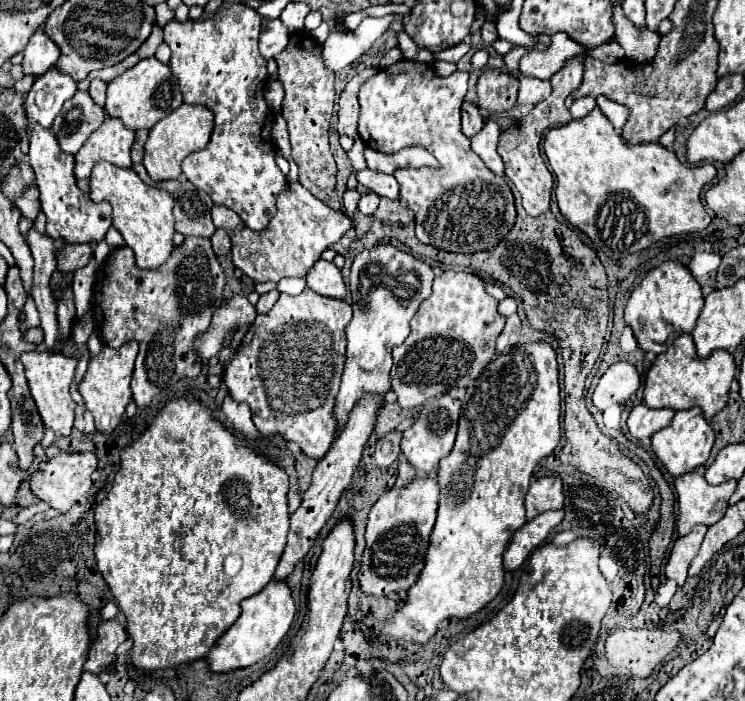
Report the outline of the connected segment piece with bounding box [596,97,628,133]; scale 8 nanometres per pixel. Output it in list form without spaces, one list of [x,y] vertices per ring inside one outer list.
[[[598,97],[596,103],[598,103],[598,107],[602,109],[602,113],[610,119],[610,123],[614,125],[614,129],[620,133],[622,125],[624,125],[626,119],[628,119],[628,109],[626,109],[624,105],[618,105],[618,103],[606,99],[606,97]]]

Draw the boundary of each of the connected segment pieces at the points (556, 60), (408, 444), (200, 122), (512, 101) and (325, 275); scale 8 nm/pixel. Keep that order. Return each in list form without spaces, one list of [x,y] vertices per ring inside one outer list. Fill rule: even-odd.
[[[566,33],[552,35],[552,43],[548,49],[530,49],[520,59],[520,71],[524,75],[532,75],[538,79],[550,79],[558,67],[564,67],[568,59],[574,59],[574,55],[586,53],[586,47],[570,39]]]
[[[450,395],[434,397],[424,405],[424,409],[416,417],[414,425],[404,431],[402,445],[400,445],[402,453],[412,463],[412,467],[416,467],[424,473],[430,473],[438,467],[438,461],[442,457],[446,457],[454,445],[456,429],[458,429],[458,417],[460,417],[460,401],[450,397]]]
[[[180,105],[168,117],[164,117],[158,125],[150,129],[148,141],[144,145],[144,167],[154,181],[168,181],[180,177],[180,163],[186,155],[200,151],[208,145],[214,127],[214,115],[206,111],[206,107],[198,105]]]
[[[488,69],[482,71],[476,83],[478,91],[478,107],[490,113],[500,113],[508,111],[516,105],[516,95],[518,95],[518,79],[498,71],[498,69]]]
[[[324,259],[314,263],[314,267],[306,273],[306,283],[314,293],[324,297],[344,299],[346,295],[346,285],[340,275],[340,269],[334,263]]]

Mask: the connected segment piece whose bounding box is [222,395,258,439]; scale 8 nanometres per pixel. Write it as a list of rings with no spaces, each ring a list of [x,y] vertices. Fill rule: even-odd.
[[[226,395],[222,401],[222,411],[240,433],[244,433],[250,439],[258,439],[258,431],[250,419],[250,407],[246,403],[238,403],[230,395]]]

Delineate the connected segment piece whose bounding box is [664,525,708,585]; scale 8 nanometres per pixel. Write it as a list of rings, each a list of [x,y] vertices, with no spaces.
[[[696,525],[688,535],[678,537],[674,541],[674,547],[672,547],[666,567],[664,567],[664,573],[668,579],[674,579],[678,585],[684,585],[684,581],[688,577],[688,565],[696,557],[696,553],[700,551],[706,531],[708,531],[708,527]]]

